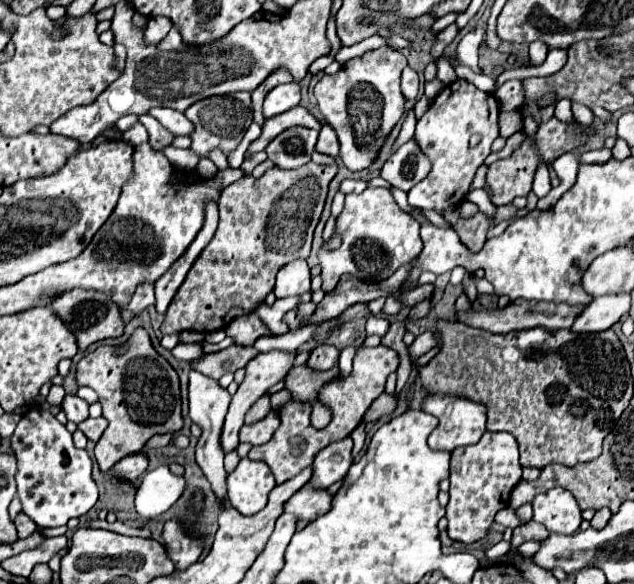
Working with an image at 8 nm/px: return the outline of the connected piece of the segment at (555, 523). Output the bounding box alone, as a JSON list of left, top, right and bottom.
[533,487,581,535]

